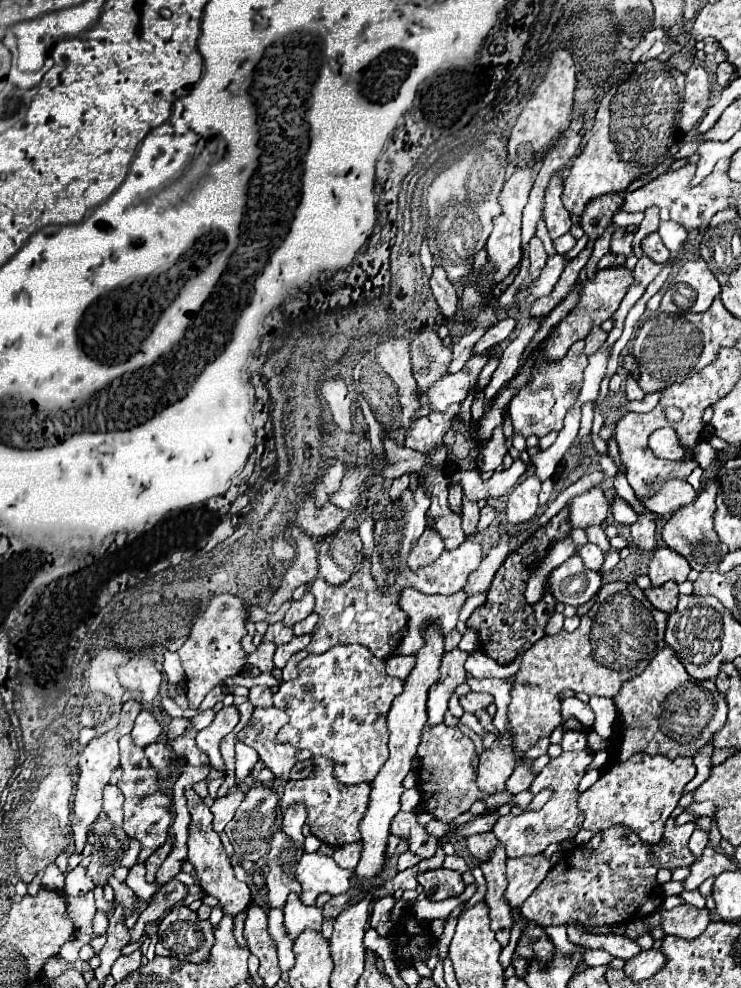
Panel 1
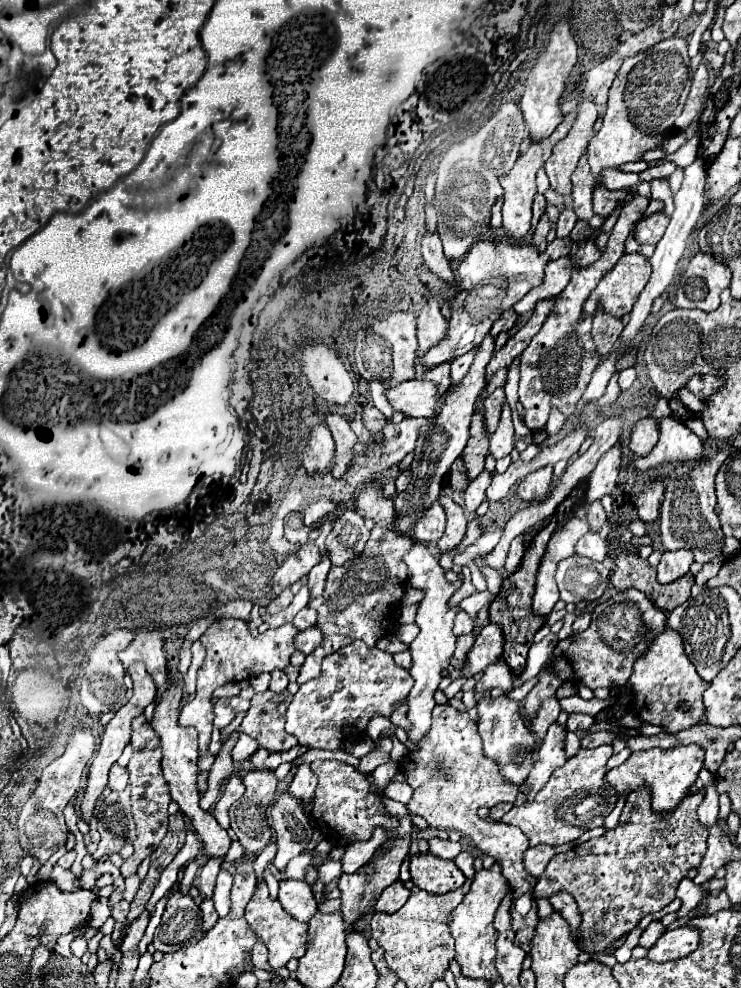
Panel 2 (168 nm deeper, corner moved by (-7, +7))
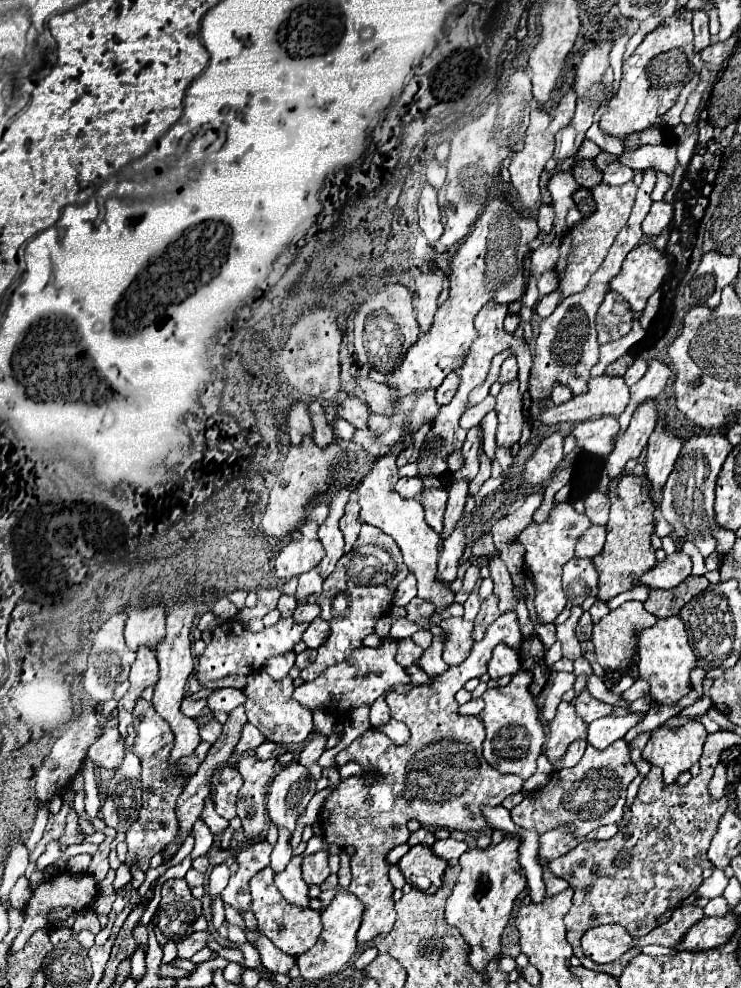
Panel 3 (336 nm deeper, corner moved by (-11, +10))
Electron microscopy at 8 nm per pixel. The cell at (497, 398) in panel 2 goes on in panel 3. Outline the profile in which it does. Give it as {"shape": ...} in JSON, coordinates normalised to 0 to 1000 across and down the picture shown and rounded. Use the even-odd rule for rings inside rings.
{"shape":[[[641,430],[633,434],[630,438],[630,446],[628,452],[622,454],[622,459],[628,461],[628,471],[622,477],[617,477],[617,481],[611,481],[611,487],[617,485],[638,485],[646,477],[646,459],[652,454],[652,434],[649,430]]]}

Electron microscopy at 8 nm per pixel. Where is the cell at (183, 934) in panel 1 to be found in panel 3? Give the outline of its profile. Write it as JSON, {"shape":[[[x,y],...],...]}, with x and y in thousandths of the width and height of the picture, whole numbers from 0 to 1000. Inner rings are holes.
{"shape":[[[228,890],[217,900],[217,914],[206,930],[217,959],[228,952],[242,954],[260,944],[260,934],[274,926],[271,912],[258,906],[250,890]]]}

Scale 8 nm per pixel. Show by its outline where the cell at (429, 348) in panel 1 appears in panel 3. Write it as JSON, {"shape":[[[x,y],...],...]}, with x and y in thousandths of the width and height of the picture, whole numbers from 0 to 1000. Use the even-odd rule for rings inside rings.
{"shape":[[[574,276],[560,284],[560,301],[563,301],[563,327],[568,333],[568,339],[574,339],[582,329],[590,315],[590,303],[598,293],[598,282],[590,276]]]}

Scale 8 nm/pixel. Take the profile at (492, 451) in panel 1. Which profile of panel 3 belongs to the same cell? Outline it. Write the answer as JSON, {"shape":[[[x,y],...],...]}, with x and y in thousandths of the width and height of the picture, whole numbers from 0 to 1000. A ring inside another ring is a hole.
{"shape":[[[700,386],[682,388],[671,400],[671,422],[673,422],[673,432],[671,432],[671,450],[690,454],[706,434],[706,404],[700,400]]]}

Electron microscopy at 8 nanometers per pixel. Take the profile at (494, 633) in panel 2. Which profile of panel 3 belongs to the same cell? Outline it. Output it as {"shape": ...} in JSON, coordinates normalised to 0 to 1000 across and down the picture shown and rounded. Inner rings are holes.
{"shape":[[[684,618],[660,633],[655,645],[638,653],[636,663],[625,671],[606,675],[582,693],[557,695],[552,701],[525,701],[522,714],[528,718],[528,726],[544,730],[552,736],[555,748],[536,756],[518,743],[498,738],[468,758],[463,758],[457,768],[460,774],[476,768],[498,780],[509,780],[514,788],[506,793],[495,795],[479,784],[460,790],[452,776],[436,778],[436,786],[441,786],[447,793],[447,805],[439,809],[430,829],[439,855],[425,863],[425,867],[409,869],[409,888],[417,896],[433,896],[444,886],[441,865],[445,865],[445,855],[479,857],[479,865],[474,867],[476,890],[471,902],[493,916],[490,932],[482,942],[484,954],[501,952],[506,946],[525,944],[530,938],[530,896],[525,892],[522,865],[530,857],[549,853],[555,845],[549,831],[563,829],[571,833],[571,837],[601,837],[663,845],[665,837],[660,837],[649,819],[657,815],[673,815],[682,807],[703,801],[703,786],[673,782],[655,770],[649,758],[655,750],[655,734],[646,726],[619,724],[619,714],[614,710],[617,697],[622,697],[622,693],[633,689],[638,681],[657,681],[657,671],[668,653],[679,651],[690,657],[698,657],[703,647],[706,643],[700,639],[698,622]]]}

